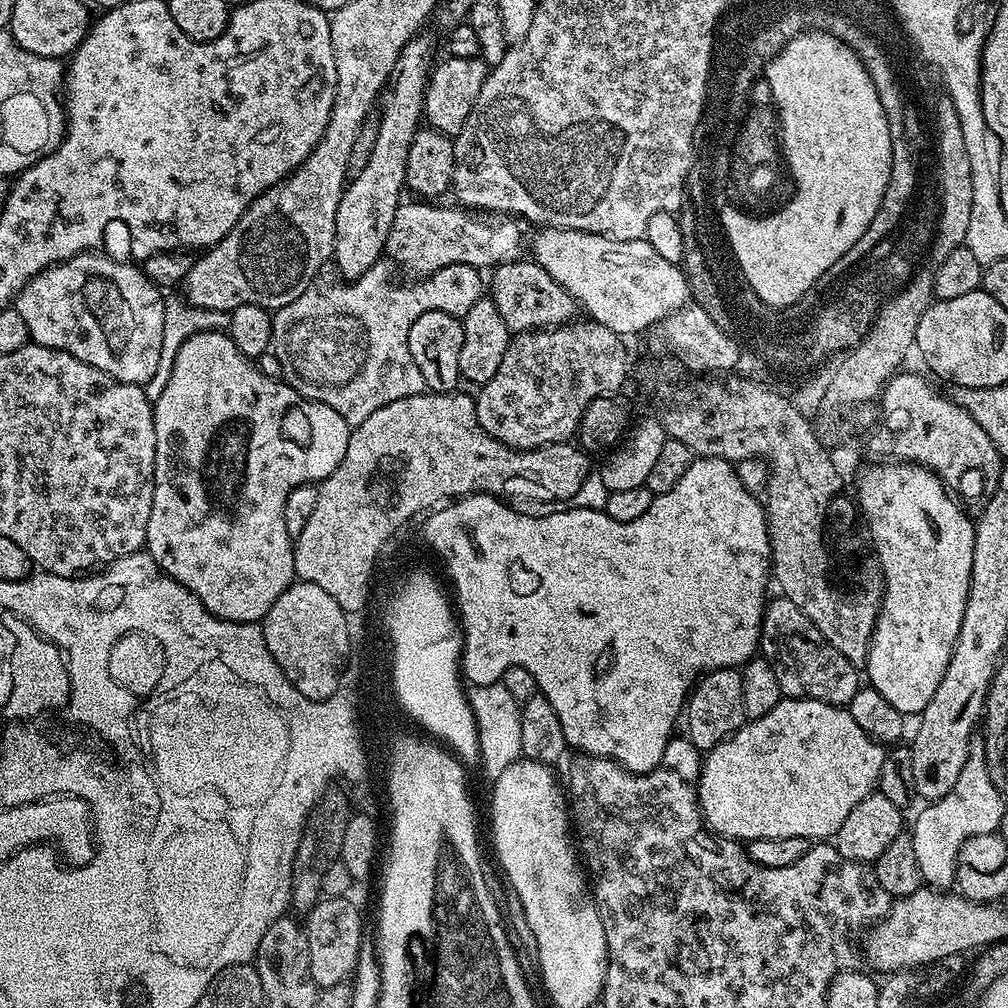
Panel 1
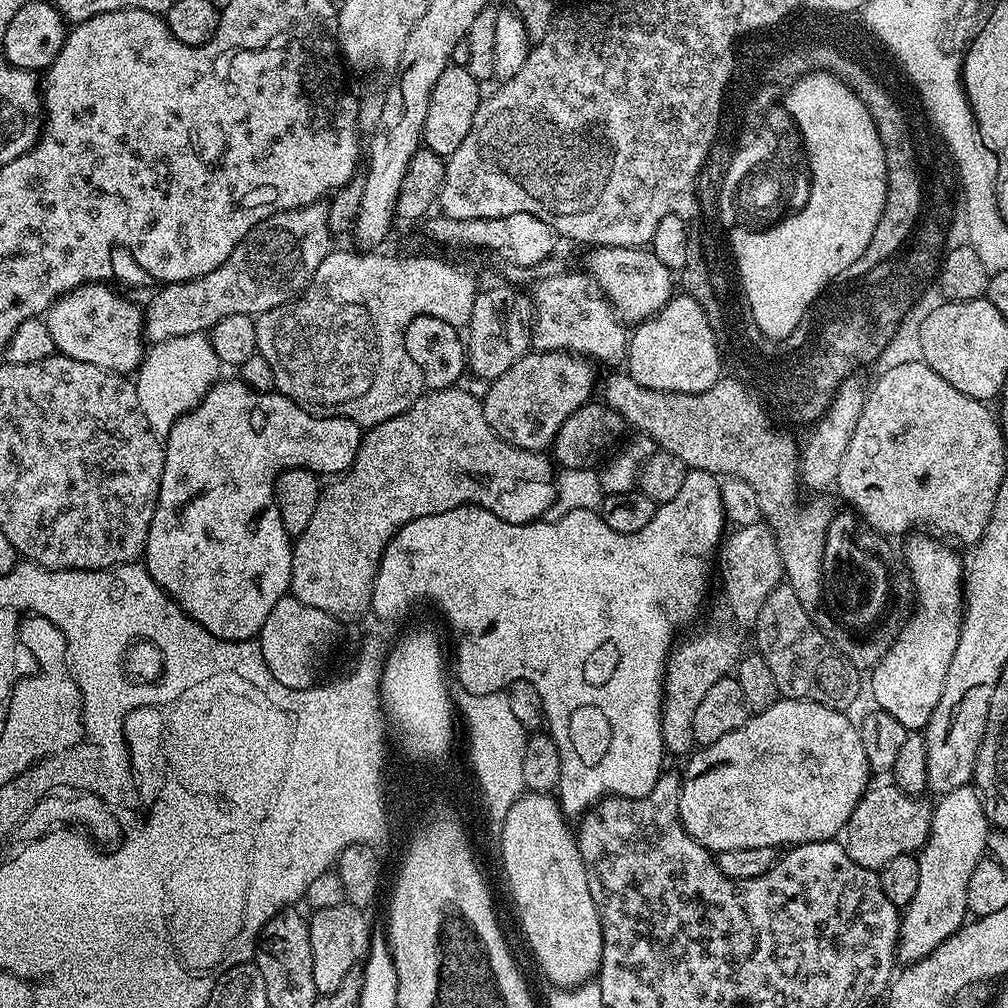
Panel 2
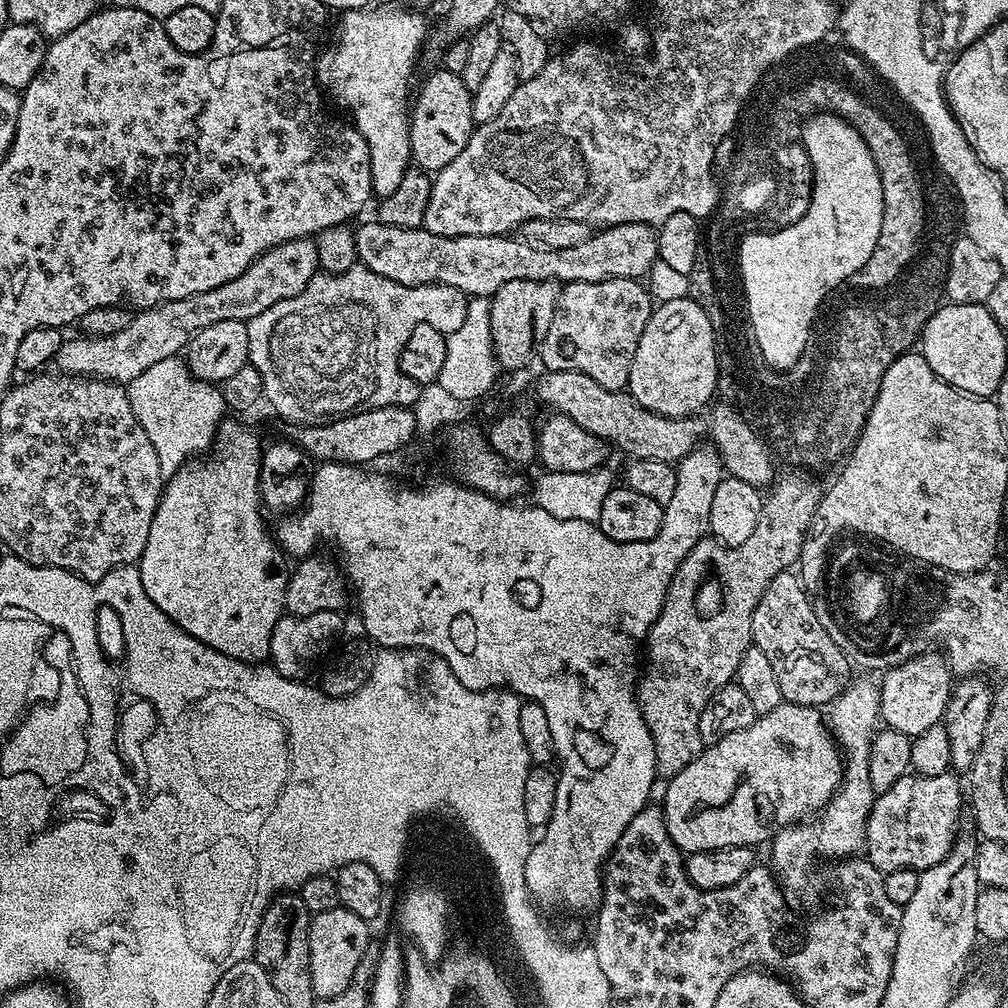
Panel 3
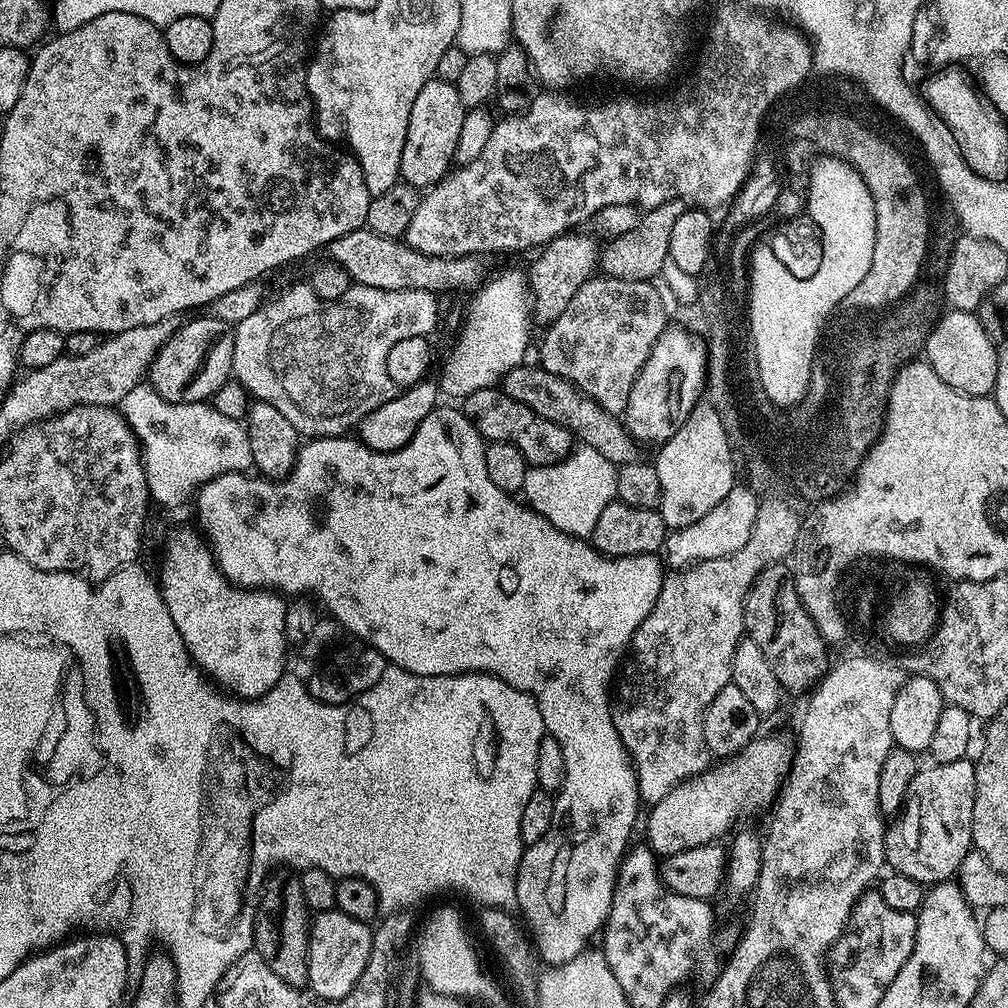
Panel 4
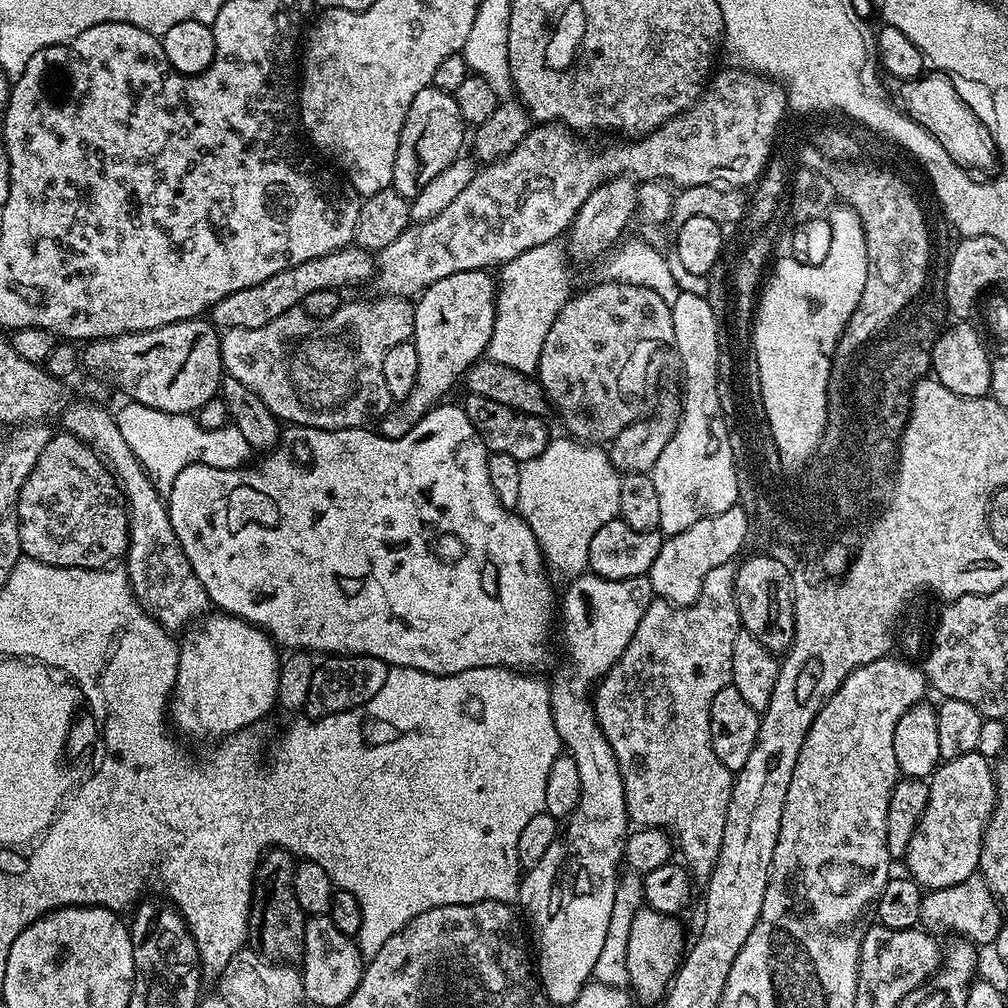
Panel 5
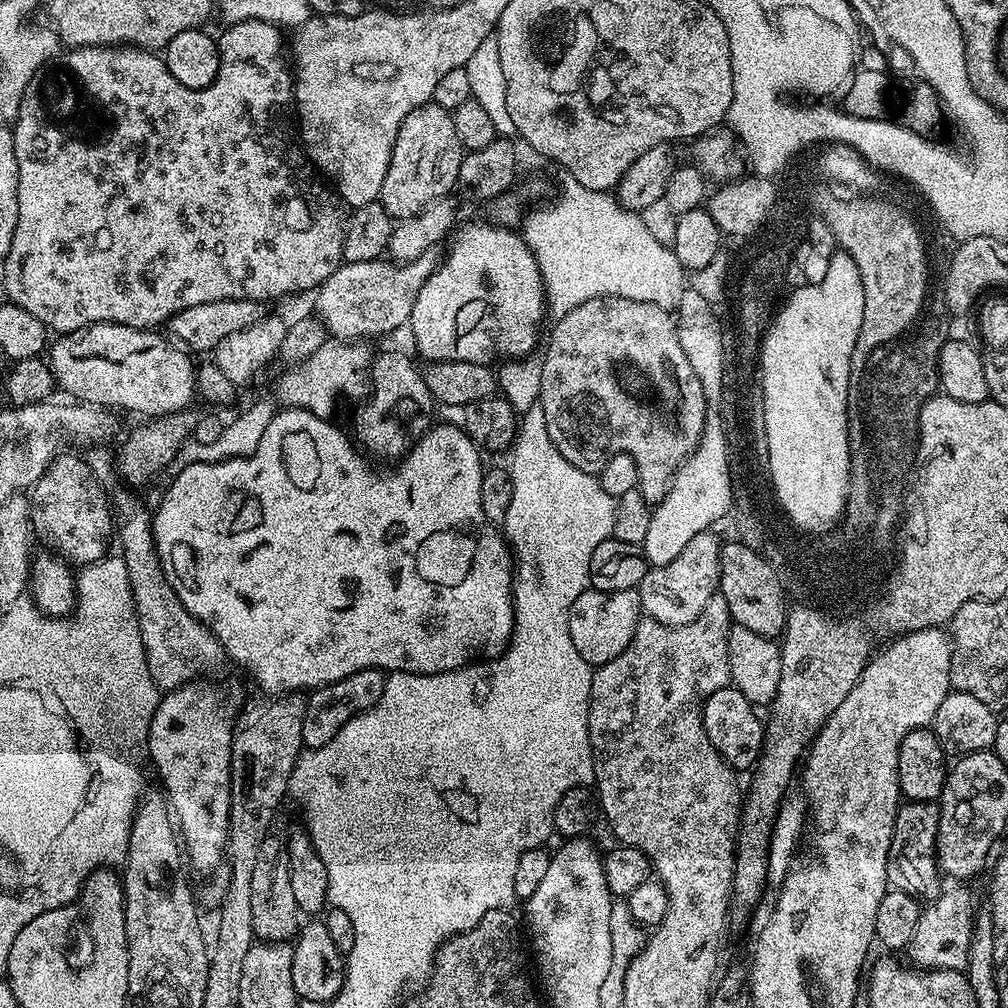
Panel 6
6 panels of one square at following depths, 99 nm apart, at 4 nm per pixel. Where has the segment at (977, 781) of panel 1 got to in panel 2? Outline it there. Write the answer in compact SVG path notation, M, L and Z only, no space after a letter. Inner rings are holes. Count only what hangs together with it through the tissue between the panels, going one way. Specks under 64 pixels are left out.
M975 787L959 788L953 792L945 792L935 801L932 809L932 825L930 834L923 848L918 853L920 869L918 870L918 894L903 909L900 921L900 939L896 941L897 957L904 962L920 960L928 956L946 938L950 938L959 928L965 924L969 915L966 902L966 890L970 886L970 874L974 874L974 866L985 855L988 846L988 834L990 825L984 807L980 801L980 793Z

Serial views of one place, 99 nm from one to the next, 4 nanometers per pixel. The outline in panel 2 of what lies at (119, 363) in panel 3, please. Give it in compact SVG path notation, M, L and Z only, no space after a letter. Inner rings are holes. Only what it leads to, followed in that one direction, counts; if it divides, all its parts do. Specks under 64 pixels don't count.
M325 203L308 204L268 216L234 248L234 253L217 270L185 283L163 285L159 289L161 292L157 291L147 301L145 337L159 342L170 337L201 335L233 314L257 316L293 302L308 288L319 263L331 252L331 240L334 238L329 230Z

